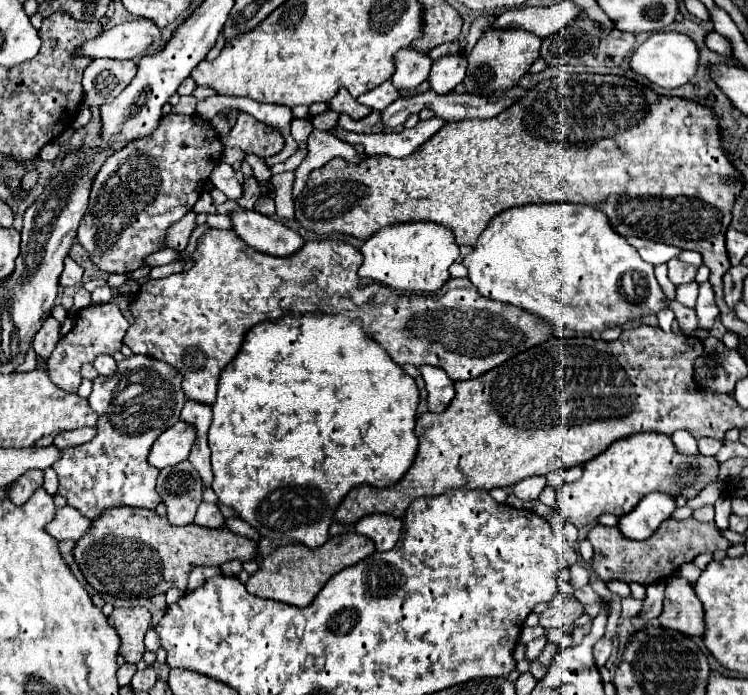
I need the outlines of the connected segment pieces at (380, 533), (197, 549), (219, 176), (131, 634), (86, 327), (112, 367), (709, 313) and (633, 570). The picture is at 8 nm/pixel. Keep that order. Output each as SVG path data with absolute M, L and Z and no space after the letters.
M370 514L370 516L364 516L360 522L356 522L354 530L370 538L378 552L388 552L396 546L400 538L402 520L388 514Z
M110 508L98 516L98 520L92 520L90 530L86 536L82 536L72 554L74 560L84 574L86 582L108 596L116 598L152 598L156 594L164 594L168 588L178 588L186 592L186 578L196 566L220 566L228 560L252 560L258 550L258 544L230 532L228 528L202 528L196 524L190 526L172 526L166 516L158 516L154 510L144 510L144 508Z
M220 162L220 164L218 164L218 168L212 172L210 180L212 180L212 184L214 184L218 190L222 190L230 200L236 200L236 198L242 196L242 184L234 178L234 170L232 170L232 166L228 166L226 162Z
M114 608L108 622L122 640L120 656L132 664L140 662L144 654L144 634L150 628L150 612L146 608Z
M108 302L108 304L100 304L100 306L88 306L82 308L74 320L74 328L72 332L68 332L66 336L62 336L58 340L58 346L54 350L54 354L48 358L46 370L50 380L66 390L66 392L76 392L82 376L80 376L80 366L84 362L92 362L98 354L102 352L116 352L122 348L122 338L126 334L126 330L130 328L130 322L122 316L122 312L118 310L116 304Z
M98 356L94 360L94 368L98 370L98 374L102 376L112 376L116 372L116 360L112 356Z
M708 282L700 284L700 290L698 290L698 304L696 304L696 312L698 312L698 326L702 330L710 330L714 326L714 320L716 316L720 314L718 312L718 306L714 302L714 290Z
M694 518L686 520L666 520L662 526L642 542L630 540L622 536L618 528L608 528L602 524L596 524L588 532L588 540L594 546L594 558L590 562L592 570L602 578L602 580L622 580L626 584L638 582L638 584L652 584L656 580L668 578L672 572L676 572L682 564L692 562L698 554L702 552L716 552L716 550L728 550L732 544L720 534L714 522L698 522Z

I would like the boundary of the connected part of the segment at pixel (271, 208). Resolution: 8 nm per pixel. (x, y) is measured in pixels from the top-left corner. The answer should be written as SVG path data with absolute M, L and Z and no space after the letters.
M260 197L255 203L254 209L266 216L271 216L276 211L274 201L268 197Z

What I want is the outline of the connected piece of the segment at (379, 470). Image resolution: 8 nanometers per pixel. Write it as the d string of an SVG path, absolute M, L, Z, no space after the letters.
M298 314L284 316L280 320L264 320L258 322L246 336L240 346L238 356L224 368L218 380L218 398L214 408L212 426L208 432L208 444L212 450L212 470L214 482L212 490L218 500L226 506L232 506L242 520L254 526L260 536L266 538L290 538L308 548L318 548L328 540L328 528L332 524L334 510L342 502L342 498L360 484L372 484L376 488L394 486L412 466L418 450L418 438L414 434L416 428L416 408L420 402L420 392L416 380L408 376L398 364L394 364L388 352L374 340L362 332L358 320L350 320L342 314Z

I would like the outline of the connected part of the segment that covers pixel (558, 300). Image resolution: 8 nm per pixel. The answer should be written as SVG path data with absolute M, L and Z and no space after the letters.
M528 204L500 212L478 238L472 254L464 256L470 282L486 298L524 308L546 322L554 324L554 337L562 338L565 328L578 332L608 330L628 322L636 322L646 314L656 314L664 306L664 294L654 278L654 266L634 268L644 260L616 232L612 232L606 216L588 204Z

